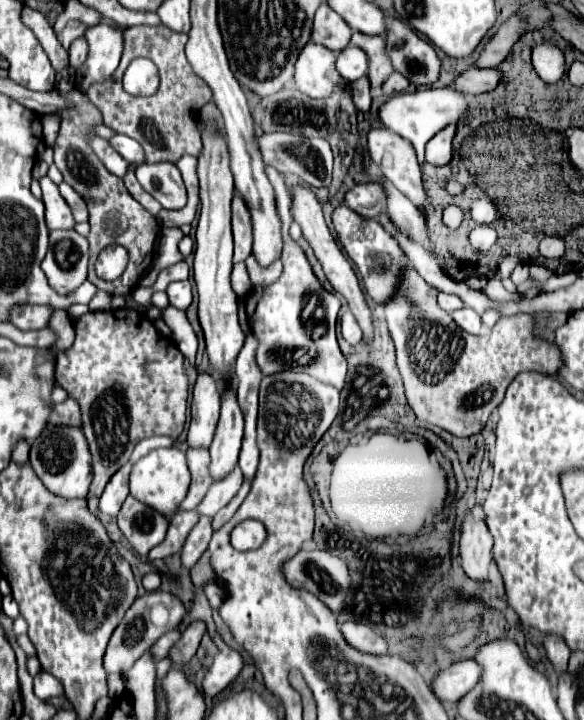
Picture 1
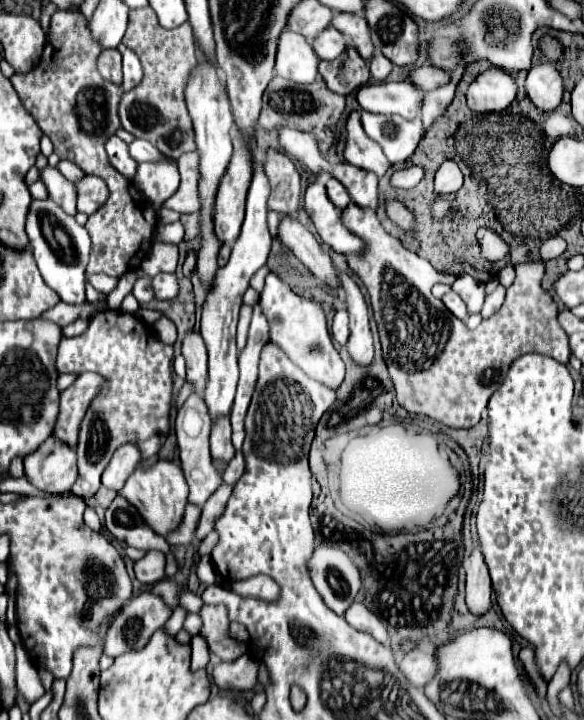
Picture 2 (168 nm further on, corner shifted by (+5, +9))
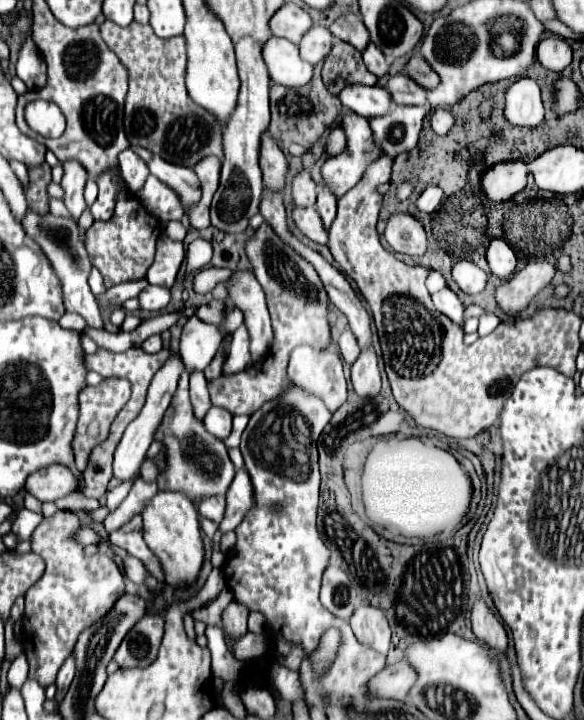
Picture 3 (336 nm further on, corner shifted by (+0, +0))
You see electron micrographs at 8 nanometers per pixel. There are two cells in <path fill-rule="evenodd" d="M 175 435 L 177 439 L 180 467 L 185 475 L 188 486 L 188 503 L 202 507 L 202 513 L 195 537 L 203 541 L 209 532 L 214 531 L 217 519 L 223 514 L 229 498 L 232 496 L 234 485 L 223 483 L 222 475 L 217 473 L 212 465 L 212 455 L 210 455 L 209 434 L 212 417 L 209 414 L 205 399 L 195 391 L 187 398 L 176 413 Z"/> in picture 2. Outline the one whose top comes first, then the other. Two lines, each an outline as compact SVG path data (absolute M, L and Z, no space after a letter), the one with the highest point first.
M195 391L187 398L176 413L175 418L175 435L177 439L180 467L185 475L185 481L188 486L188 503L196 506L204 506L207 499L212 496L221 483L223 483L222 475L217 473L212 465L212 455L210 455L209 434L211 428L212 417L209 414L208 406L205 399Z
M221 483L217 491L207 499L202 506L202 513L195 537L203 541L209 532L214 531L217 519L223 514L229 498L232 496L234 485Z

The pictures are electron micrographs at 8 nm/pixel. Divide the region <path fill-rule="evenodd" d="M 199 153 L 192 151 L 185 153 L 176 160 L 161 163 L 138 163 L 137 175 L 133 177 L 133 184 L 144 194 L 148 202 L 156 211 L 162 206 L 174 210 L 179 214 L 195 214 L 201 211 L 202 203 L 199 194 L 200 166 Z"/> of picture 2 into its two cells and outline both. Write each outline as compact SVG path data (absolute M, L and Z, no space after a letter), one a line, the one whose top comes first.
M192 151L175 160L180 173L180 186L177 192L164 203L167 209L174 210L181 215L200 213L202 203L199 194L199 159L199 153Z
M176 161L138 163L133 184L144 194L153 208L159 211L180 186L180 173Z

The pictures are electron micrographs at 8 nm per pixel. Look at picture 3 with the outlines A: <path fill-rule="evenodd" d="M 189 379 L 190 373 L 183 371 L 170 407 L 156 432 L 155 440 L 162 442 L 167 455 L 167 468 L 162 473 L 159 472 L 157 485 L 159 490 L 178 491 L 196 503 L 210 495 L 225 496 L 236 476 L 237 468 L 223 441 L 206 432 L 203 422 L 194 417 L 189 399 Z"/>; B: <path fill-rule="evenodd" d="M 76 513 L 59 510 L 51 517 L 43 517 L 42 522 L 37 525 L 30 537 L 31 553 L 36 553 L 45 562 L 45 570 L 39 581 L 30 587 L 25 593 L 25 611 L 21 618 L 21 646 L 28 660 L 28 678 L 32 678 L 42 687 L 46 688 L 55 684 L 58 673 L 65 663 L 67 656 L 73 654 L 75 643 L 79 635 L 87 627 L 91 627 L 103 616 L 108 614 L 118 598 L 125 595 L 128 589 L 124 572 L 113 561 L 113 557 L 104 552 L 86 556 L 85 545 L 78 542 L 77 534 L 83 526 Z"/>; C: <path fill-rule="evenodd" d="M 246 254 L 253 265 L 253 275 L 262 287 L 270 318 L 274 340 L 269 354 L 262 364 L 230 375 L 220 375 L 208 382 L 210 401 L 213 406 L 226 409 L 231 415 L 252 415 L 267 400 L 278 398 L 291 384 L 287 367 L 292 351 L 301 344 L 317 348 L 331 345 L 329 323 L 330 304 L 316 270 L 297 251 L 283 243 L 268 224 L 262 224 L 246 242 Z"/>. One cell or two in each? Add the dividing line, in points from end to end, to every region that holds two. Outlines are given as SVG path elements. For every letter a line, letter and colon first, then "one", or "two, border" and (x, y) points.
A: one
B: one
C: one

